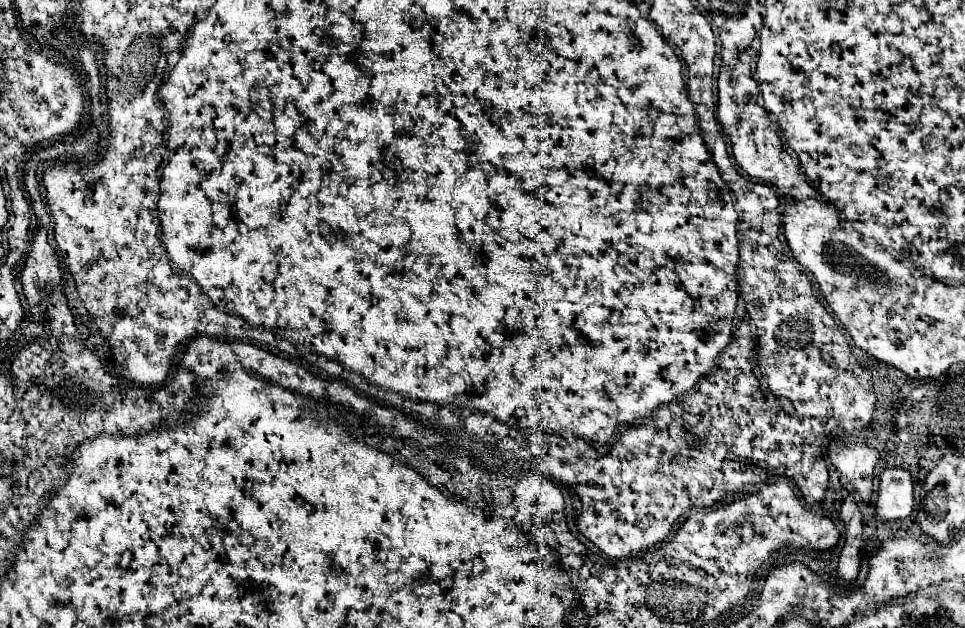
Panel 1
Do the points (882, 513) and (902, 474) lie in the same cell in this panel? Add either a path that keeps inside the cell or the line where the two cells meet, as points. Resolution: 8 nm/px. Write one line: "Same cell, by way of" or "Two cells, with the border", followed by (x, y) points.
Same cell, by way of (905, 486)

